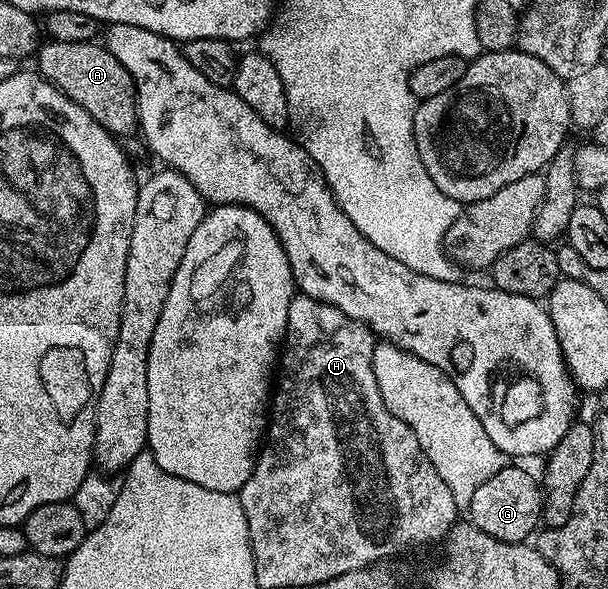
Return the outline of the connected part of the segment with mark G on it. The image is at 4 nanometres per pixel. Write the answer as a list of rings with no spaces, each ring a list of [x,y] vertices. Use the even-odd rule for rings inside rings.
[[[503,468],[498,470],[498,474],[494,474],[494,478],[486,478],[486,482],[482,482],[478,490],[474,490],[474,498],[470,498],[466,512],[467,515],[472,515],[469,516],[471,523],[478,530],[490,534],[490,538],[498,538],[507,544],[525,543],[529,539],[527,536],[531,537],[537,531],[542,520],[541,485],[537,477],[535,480],[524,468]]]

